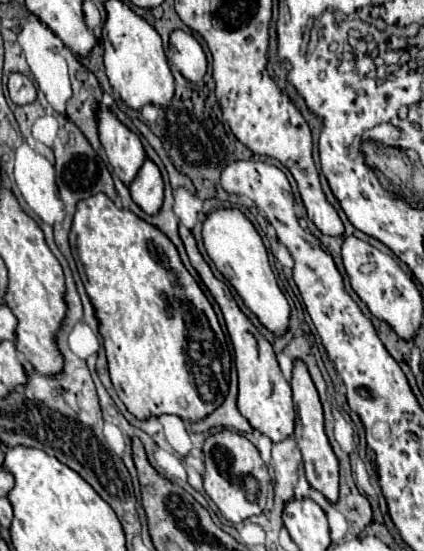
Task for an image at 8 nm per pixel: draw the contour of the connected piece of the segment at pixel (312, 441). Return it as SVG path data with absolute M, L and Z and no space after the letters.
M295 359L291 387L293 387L295 411L297 411L297 417L299 417L299 423L301 423L301 425L297 425L295 437L297 437L297 445L301 449L301 455L303 455L307 481L311 483L311 487L321 491L331 503L335 503L337 493L339 493L339 465L337 465L337 457L335 457L333 447L331 447L331 443L327 439L327 433L325 433L325 419L323 419L319 393L317 393L313 381L311 381L307 365L301 359Z

